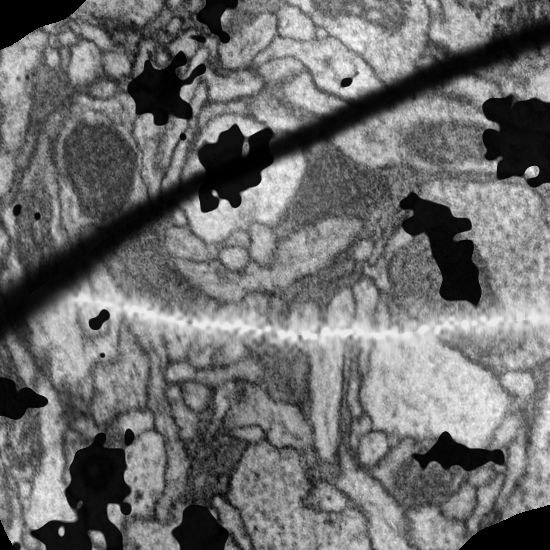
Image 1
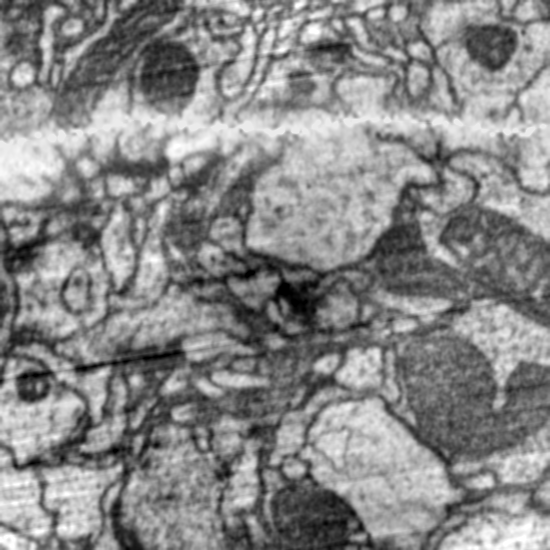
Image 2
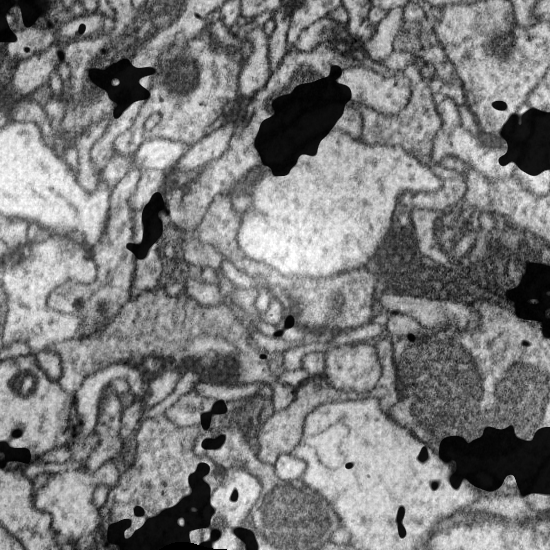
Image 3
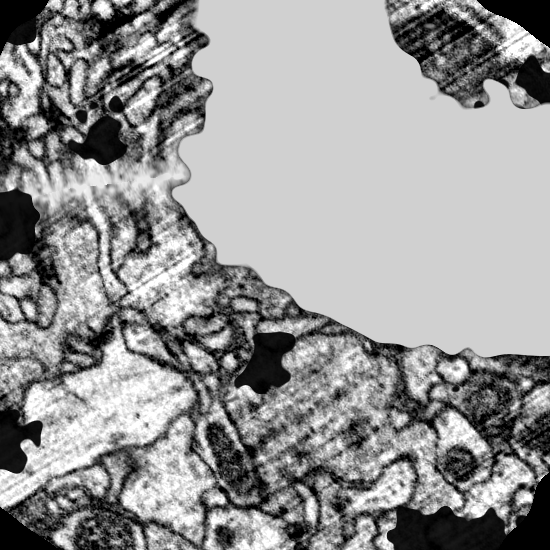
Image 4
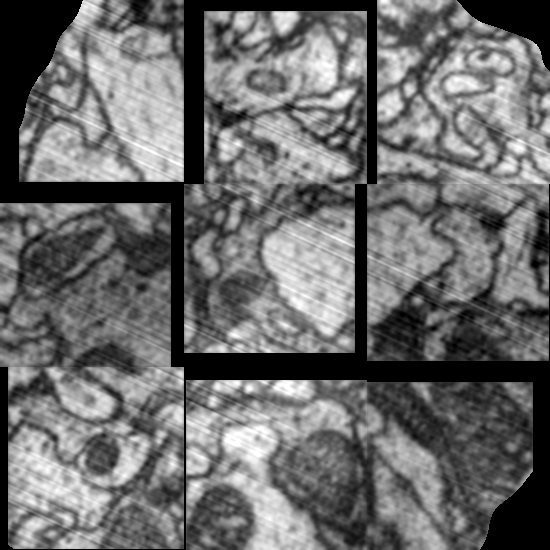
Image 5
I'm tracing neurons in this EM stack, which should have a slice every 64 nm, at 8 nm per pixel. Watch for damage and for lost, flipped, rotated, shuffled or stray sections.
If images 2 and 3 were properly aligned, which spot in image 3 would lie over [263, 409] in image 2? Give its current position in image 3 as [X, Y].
[254, 410]

